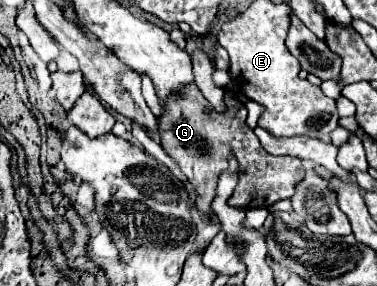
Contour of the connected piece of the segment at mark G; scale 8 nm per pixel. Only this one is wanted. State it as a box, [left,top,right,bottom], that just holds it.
[158,85,304,213]

